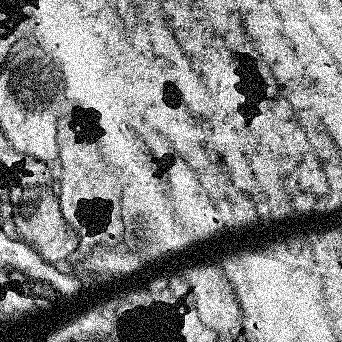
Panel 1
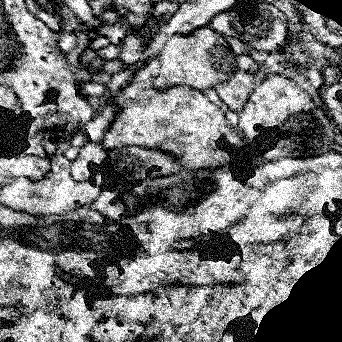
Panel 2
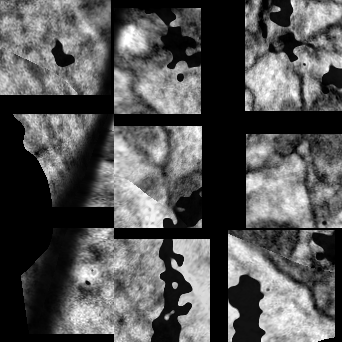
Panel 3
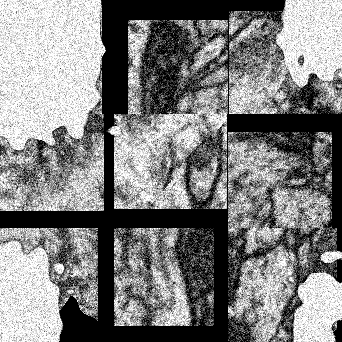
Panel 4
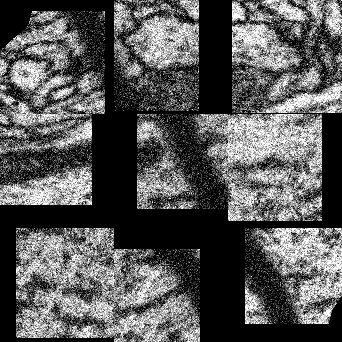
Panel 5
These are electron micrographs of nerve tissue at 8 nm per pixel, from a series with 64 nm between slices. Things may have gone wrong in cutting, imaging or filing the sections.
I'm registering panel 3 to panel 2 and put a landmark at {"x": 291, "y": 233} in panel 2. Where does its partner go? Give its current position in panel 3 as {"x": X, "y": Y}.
{"x": 198, "y": 341}

